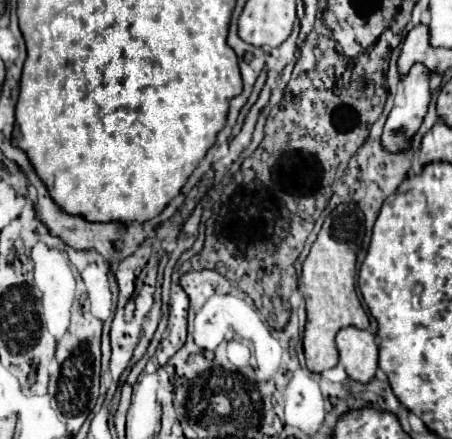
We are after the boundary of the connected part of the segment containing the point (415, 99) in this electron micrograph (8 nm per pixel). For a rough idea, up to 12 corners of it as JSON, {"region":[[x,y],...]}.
{"region":[[416,63],[400,79],[382,133],[408,149],[430,103],[430,75]]}

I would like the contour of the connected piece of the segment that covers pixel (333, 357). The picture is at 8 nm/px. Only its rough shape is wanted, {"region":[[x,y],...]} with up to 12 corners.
{"region":[[364,215],[324,219],[304,261],[306,365],[338,365],[334,337],[368,329],[354,285]]}

